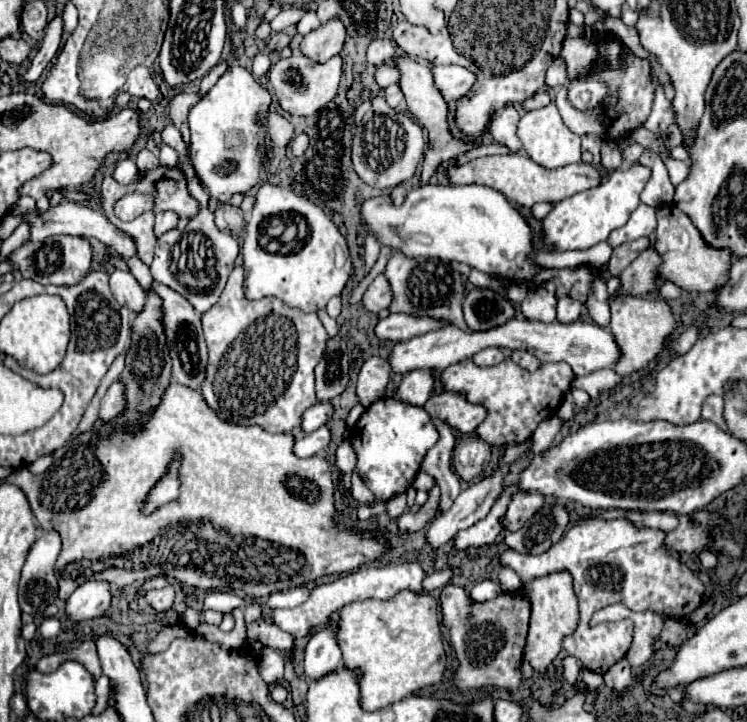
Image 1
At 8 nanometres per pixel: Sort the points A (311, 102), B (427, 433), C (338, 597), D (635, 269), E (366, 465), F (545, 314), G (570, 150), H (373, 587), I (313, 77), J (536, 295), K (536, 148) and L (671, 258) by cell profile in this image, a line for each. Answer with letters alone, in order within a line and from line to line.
A I
B E
C H
D
F J
G K
L

